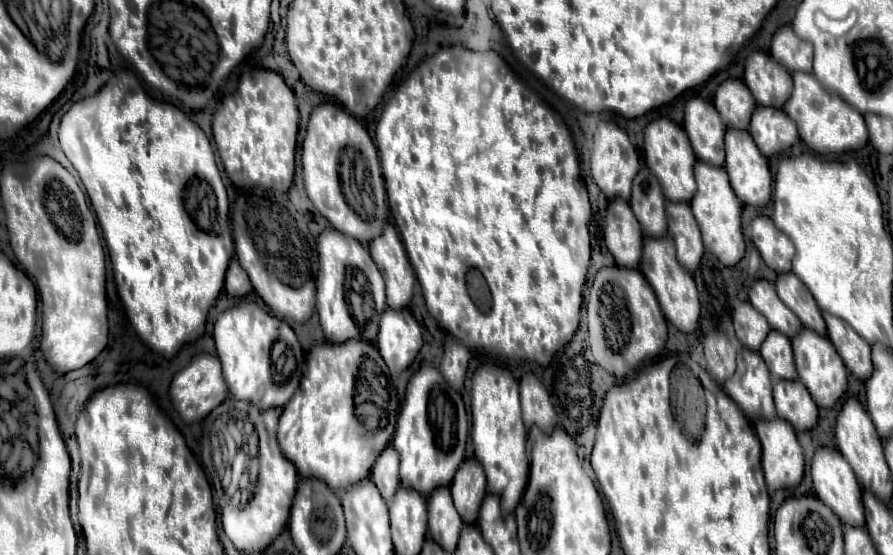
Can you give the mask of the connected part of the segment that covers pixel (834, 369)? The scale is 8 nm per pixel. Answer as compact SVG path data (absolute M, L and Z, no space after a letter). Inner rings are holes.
M802 327L792 337L792 349L794 349L796 369L798 369L798 379L802 379L806 387L810 387L810 395L814 395L814 401L820 407L832 407L838 401L838 397L846 391L848 371L840 355L834 351L834 345L830 343L830 339L826 339L824 335L818 335L816 331L810 331L808 327Z

